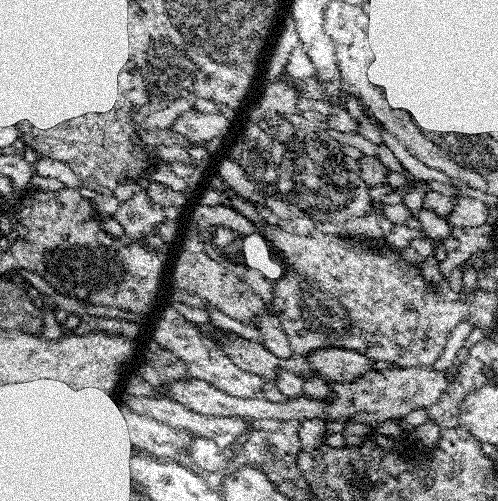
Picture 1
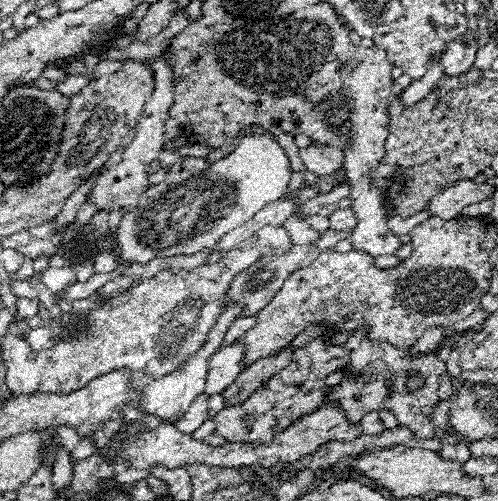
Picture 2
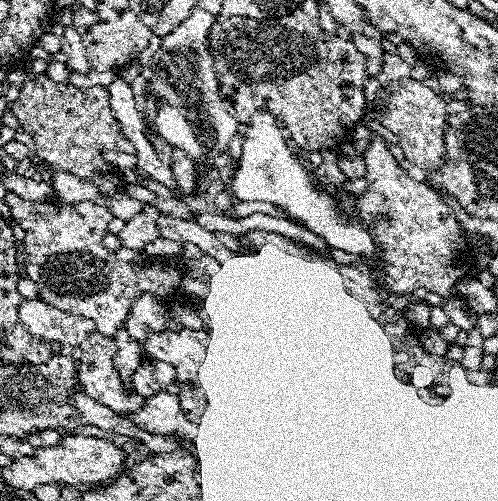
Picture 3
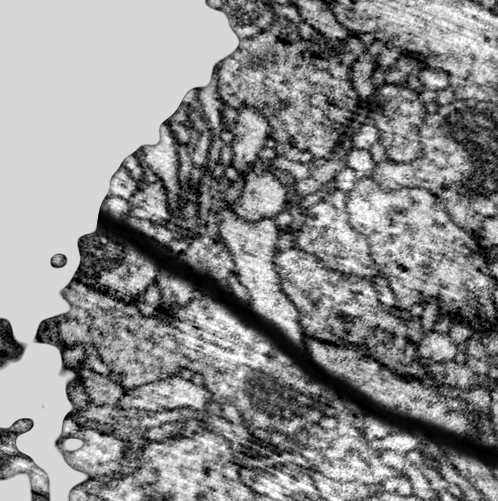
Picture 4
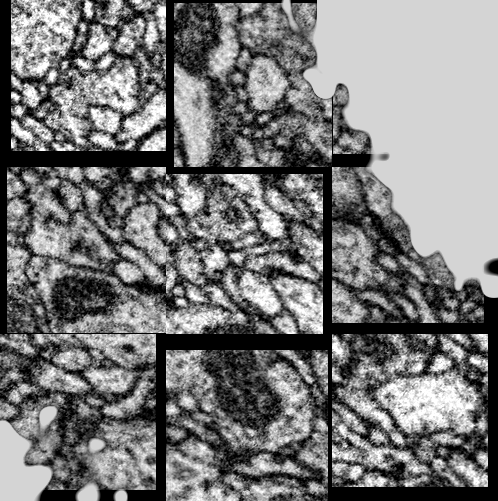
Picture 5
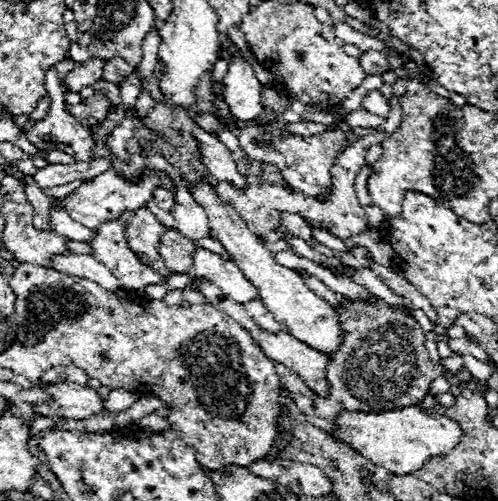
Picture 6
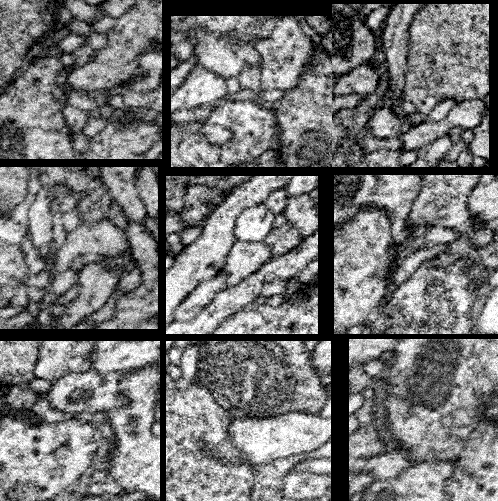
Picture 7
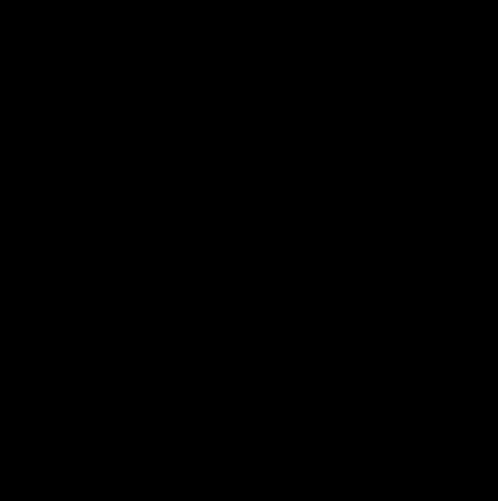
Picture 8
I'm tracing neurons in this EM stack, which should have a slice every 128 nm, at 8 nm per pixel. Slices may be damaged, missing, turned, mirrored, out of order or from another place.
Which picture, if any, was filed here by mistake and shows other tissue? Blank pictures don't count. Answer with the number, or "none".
none

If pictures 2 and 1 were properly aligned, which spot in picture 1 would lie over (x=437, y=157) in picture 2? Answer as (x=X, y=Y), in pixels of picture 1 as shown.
(x=71, y=132)

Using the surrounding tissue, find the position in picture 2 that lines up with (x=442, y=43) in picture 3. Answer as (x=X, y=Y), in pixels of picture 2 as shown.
(x=91, y=36)

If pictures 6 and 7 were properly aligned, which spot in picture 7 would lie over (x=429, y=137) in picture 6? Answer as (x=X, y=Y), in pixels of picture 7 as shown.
(x=23, y=123)

